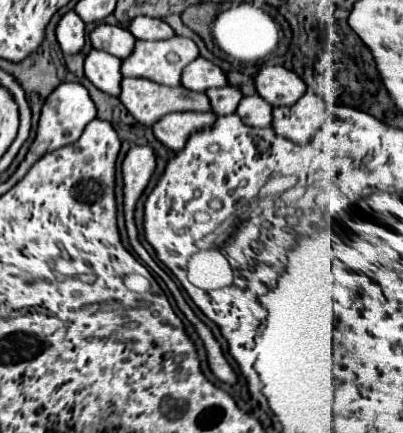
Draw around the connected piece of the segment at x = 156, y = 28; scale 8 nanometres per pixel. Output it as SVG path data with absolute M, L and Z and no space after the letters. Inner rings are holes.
M137 16L129 24L129 32L137 40L167 40L175 36L175 30L161 18L151 16Z

